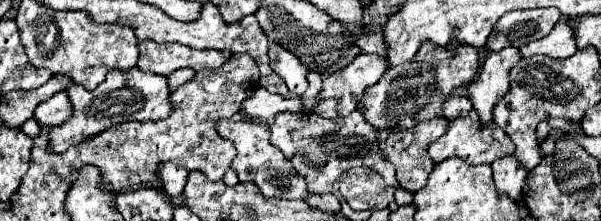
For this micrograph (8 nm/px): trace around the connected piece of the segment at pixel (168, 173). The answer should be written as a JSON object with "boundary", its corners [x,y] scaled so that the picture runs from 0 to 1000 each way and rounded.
{"boundary":[[[275,738],[265,756],[265,819],[271,828],[271,855],[285,891],[298,891],[304,873],[304,846],[311,828],[311,792],[314,792],[311,765],[295,756],[288,738]]]}

